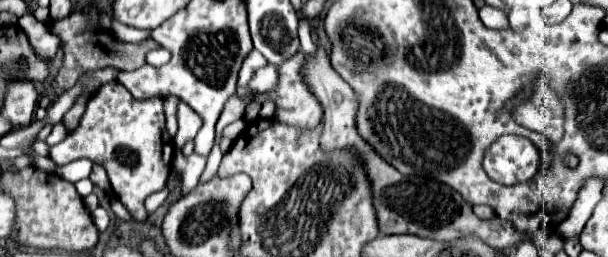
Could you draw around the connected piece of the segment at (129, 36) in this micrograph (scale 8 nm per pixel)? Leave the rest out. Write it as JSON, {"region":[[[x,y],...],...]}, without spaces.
{"region":[[[112,20],[111,29],[119,39],[130,43],[139,43],[150,37],[151,33],[150,30],[129,27],[115,20]]]}

